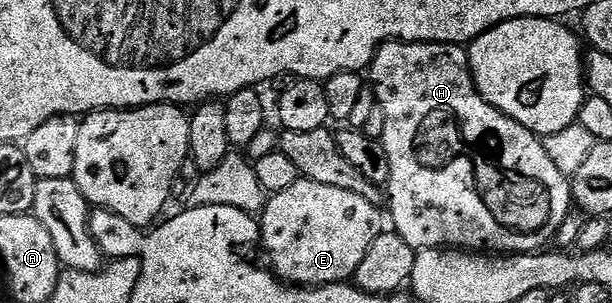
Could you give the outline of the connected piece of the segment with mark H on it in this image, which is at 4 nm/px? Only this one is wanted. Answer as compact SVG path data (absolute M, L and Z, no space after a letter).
M386 41L373 57L371 66L371 88L377 97L378 106L387 115L387 123L383 127L383 135L379 138L382 147L387 151L387 163L391 163L391 175L387 186L387 205L393 216L392 228L408 243L412 249L443 249L456 247L466 251L488 251L493 255L512 255L514 253L536 253L544 250L554 240L560 224L571 212L571 181L565 177L555 163L551 163L551 155L547 155L545 142L527 127L523 127L515 119L500 113L494 105L487 103L477 90L473 81L473 73L469 70L469 55L462 46L440 45L434 41Z

